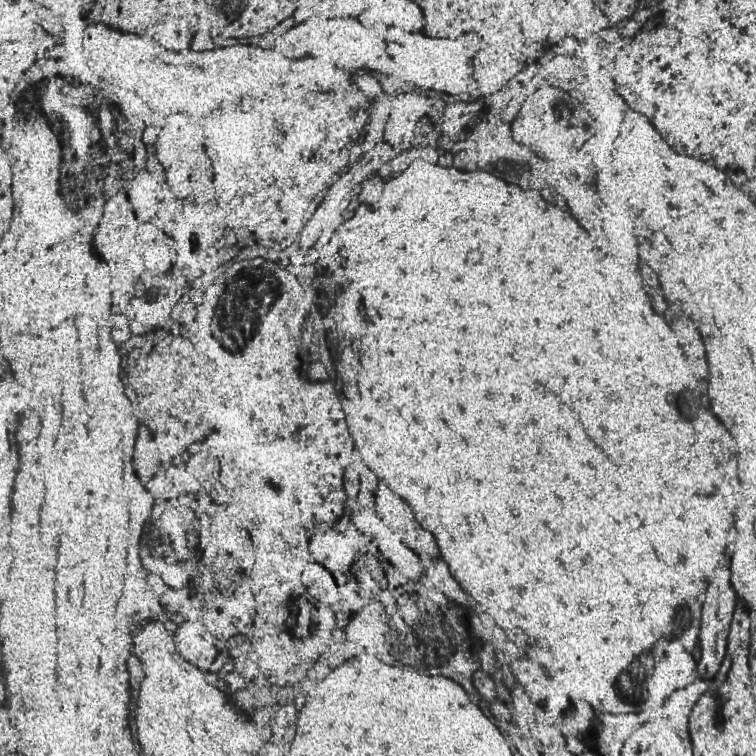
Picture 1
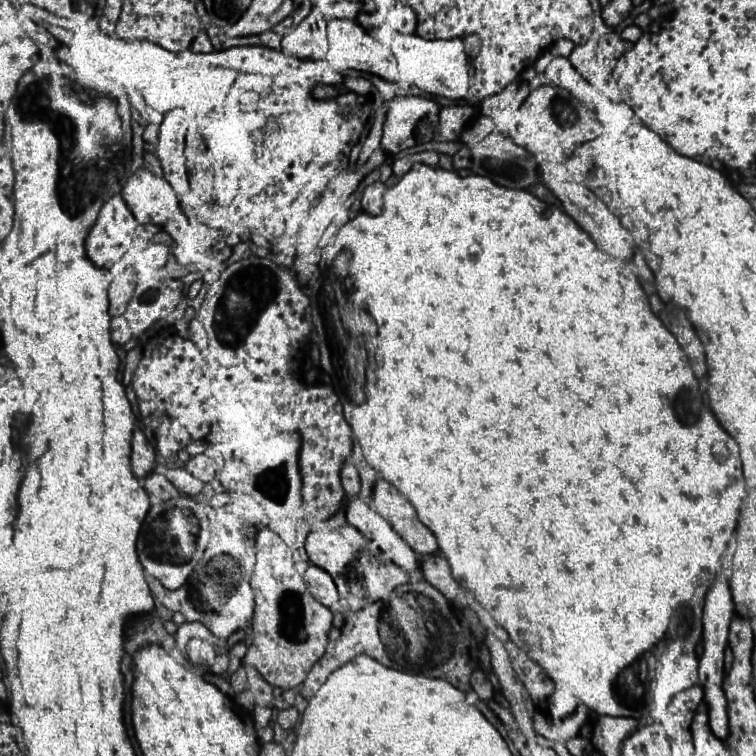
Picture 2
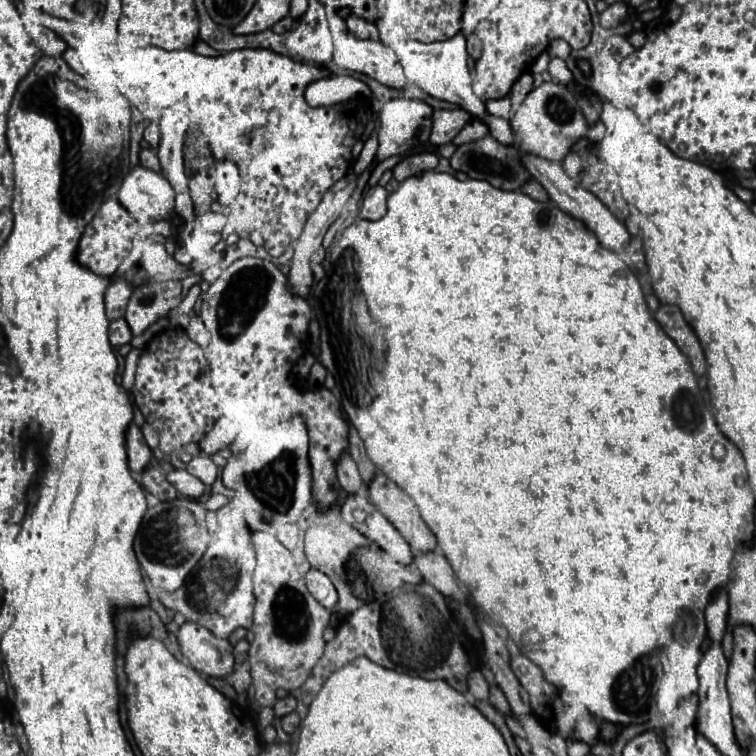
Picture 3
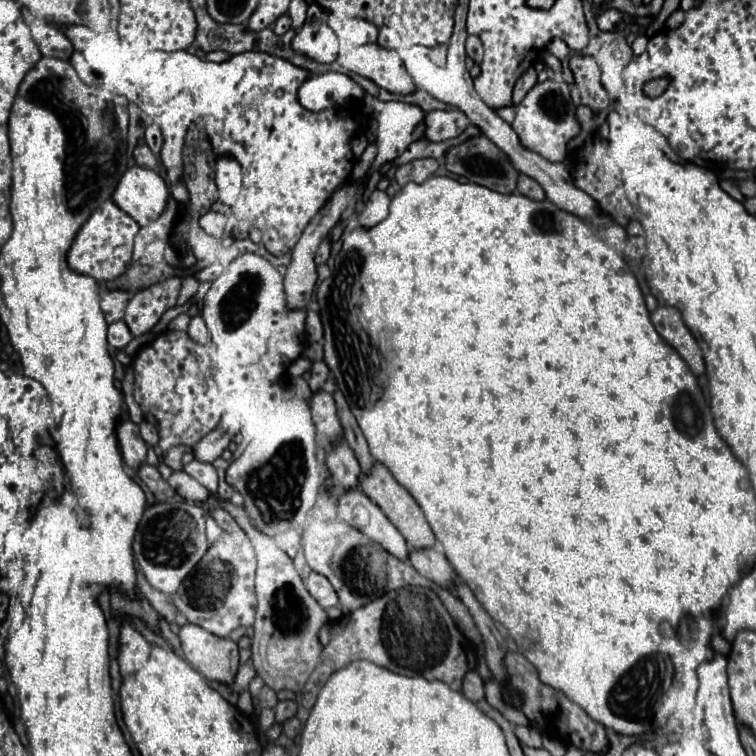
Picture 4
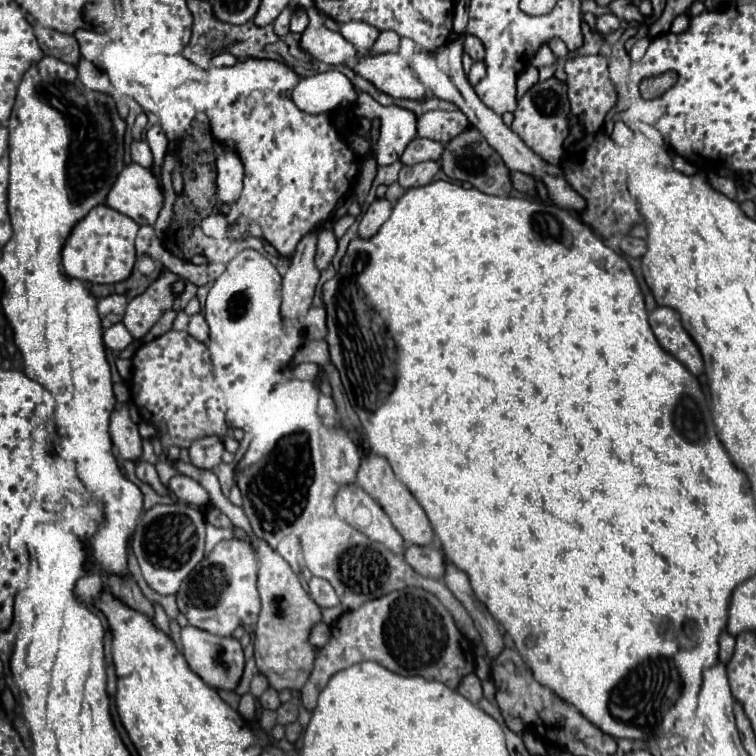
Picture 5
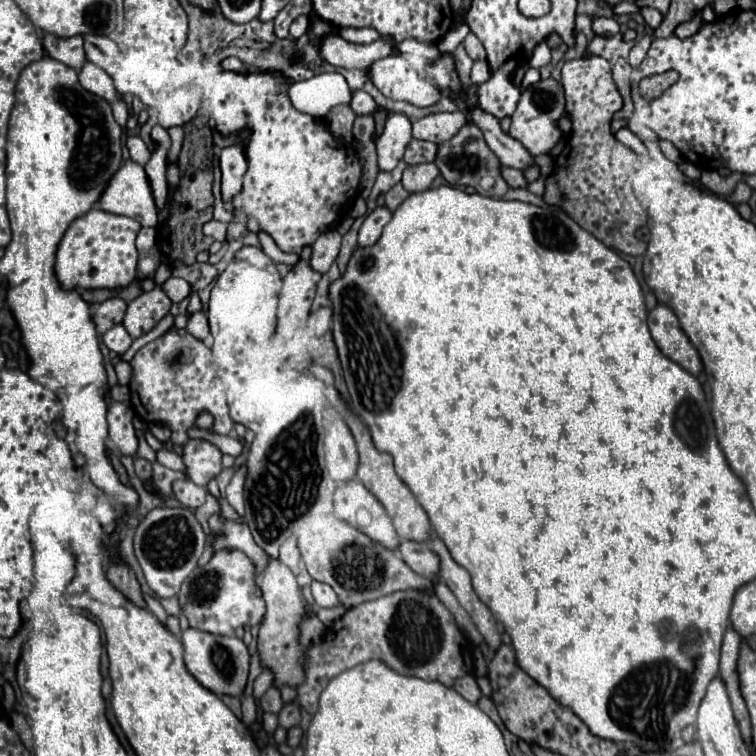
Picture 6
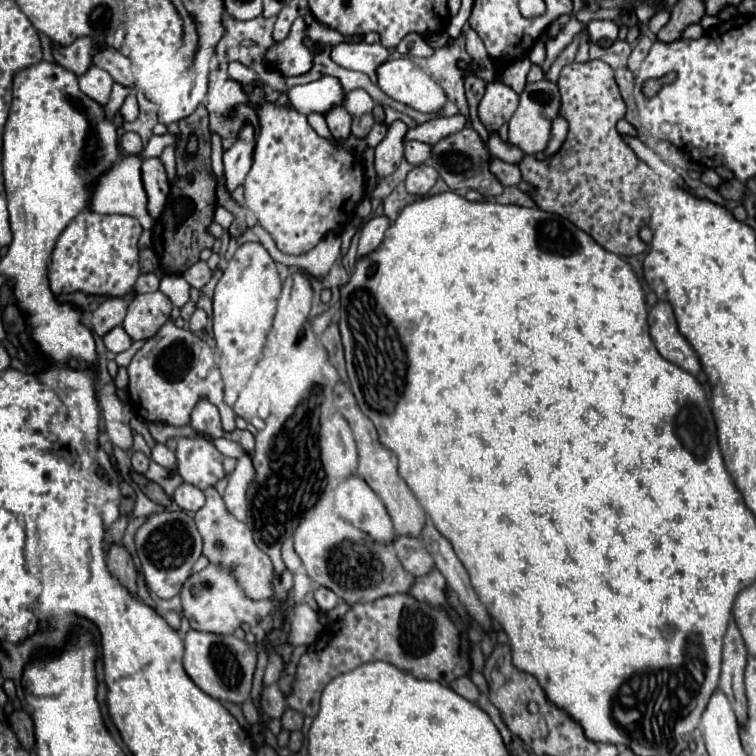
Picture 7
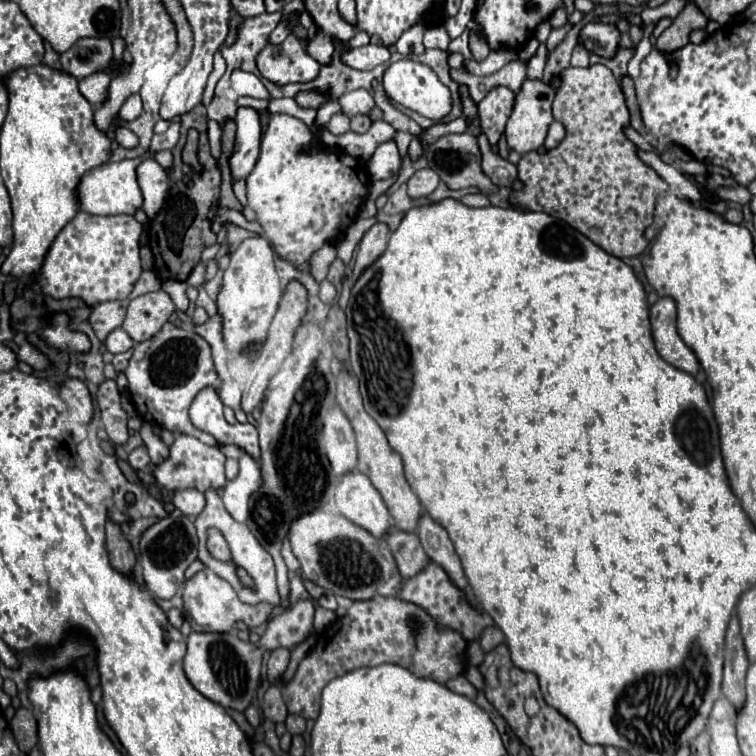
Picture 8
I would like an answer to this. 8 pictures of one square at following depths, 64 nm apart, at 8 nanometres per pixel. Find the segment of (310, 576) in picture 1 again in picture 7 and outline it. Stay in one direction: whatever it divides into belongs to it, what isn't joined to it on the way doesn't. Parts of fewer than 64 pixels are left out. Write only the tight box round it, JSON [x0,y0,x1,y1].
[314,586,338,610]

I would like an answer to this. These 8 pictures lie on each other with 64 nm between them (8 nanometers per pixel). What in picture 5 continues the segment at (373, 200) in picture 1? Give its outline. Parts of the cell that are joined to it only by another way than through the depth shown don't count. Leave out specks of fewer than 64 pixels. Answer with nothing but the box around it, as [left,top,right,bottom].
[358,198,392,238]

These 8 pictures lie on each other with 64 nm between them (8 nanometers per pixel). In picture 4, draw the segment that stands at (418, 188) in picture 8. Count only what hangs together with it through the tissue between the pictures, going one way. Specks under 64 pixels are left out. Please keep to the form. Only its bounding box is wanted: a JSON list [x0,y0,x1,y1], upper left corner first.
[394,158,438,186]

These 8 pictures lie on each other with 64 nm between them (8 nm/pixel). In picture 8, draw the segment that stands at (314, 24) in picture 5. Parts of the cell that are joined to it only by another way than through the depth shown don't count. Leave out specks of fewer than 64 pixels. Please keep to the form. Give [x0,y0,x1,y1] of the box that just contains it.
[340,44,390,70]

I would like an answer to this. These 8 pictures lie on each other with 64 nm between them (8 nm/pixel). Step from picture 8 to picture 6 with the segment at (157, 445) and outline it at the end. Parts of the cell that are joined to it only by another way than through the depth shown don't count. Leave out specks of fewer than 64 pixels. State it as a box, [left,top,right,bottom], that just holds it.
[158,448,186,472]

